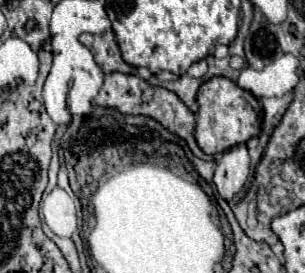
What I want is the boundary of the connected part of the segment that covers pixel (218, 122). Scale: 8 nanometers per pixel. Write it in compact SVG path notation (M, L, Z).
M212 77L202 83L198 89L198 113L196 113L196 143L206 155L222 153L230 147L248 143L250 137L256 137L260 133L260 113L250 103L254 99L248 91L240 89L234 81L226 77Z

